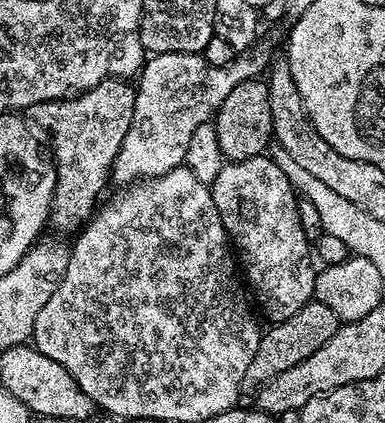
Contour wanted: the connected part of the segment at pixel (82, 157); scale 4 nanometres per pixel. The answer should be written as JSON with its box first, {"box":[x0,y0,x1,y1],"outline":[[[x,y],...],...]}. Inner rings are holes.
{"box":[28,77,137,234],"outline":[[[108,77],[103,83],[91,87],[85,93],[77,94],[76,97],[64,97],[61,101],[35,103],[28,109],[28,120],[42,134],[45,132],[49,136],[47,145],[51,150],[53,167],[57,172],[57,185],[54,188],[53,202],[49,208],[48,224],[54,225],[59,232],[76,234],[98,208],[99,200],[97,201],[97,199],[100,197],[105,183],[110,182],[113,164],[119,155],[119,147],[123,147],[123,139],[127,139],[136,98],[137,90],[128,80]]]}

